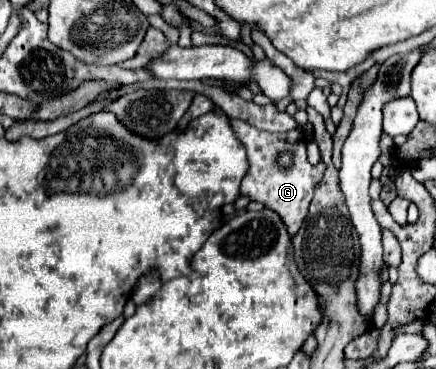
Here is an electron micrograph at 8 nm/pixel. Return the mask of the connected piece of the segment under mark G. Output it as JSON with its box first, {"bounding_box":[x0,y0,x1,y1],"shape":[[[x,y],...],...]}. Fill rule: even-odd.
{"bounding_box":[231,120,325,236],"shape":[[[231,120],[231,126],[233,126],[237,138],[245,144],[247,158],[249,158],[249,172],[245,174],[245,178],[241,182],[241,194],[249,196],[251,200],[265,202],[267,208],[275,210],[283,218],[283,222],[289,228],[289,234],[295,236],[297,230],[301,228],[305,216],[307,216],[309,204],[311,204],[313,194],[315,194],[315,186],[323,178],[325,164],[319,162],[317,166],[311,166],[307,162],[305,142],[303,142],[303,136],[299,130],[289,130],[283,134],[271,134],[271,132],[257,130],[257,128],[249,126],[247,122],[241,122],[241,120]],[[279,152],[291,152],[293,164],[287,168],[281,166],[277,162]]]}

